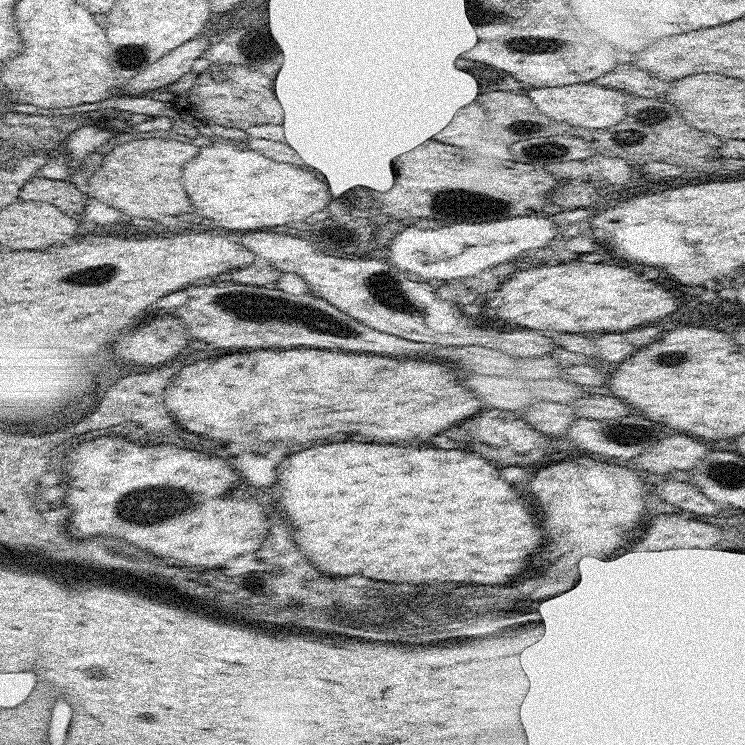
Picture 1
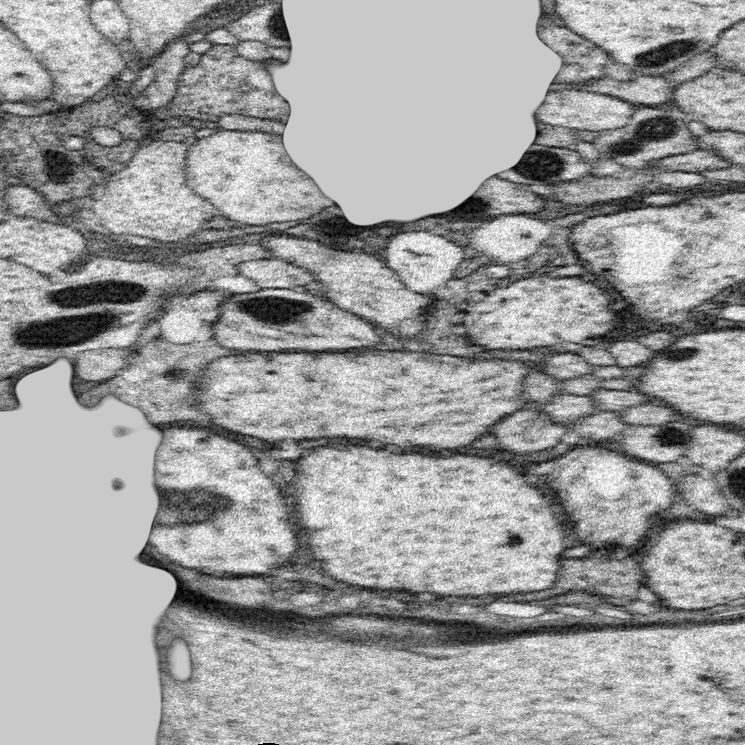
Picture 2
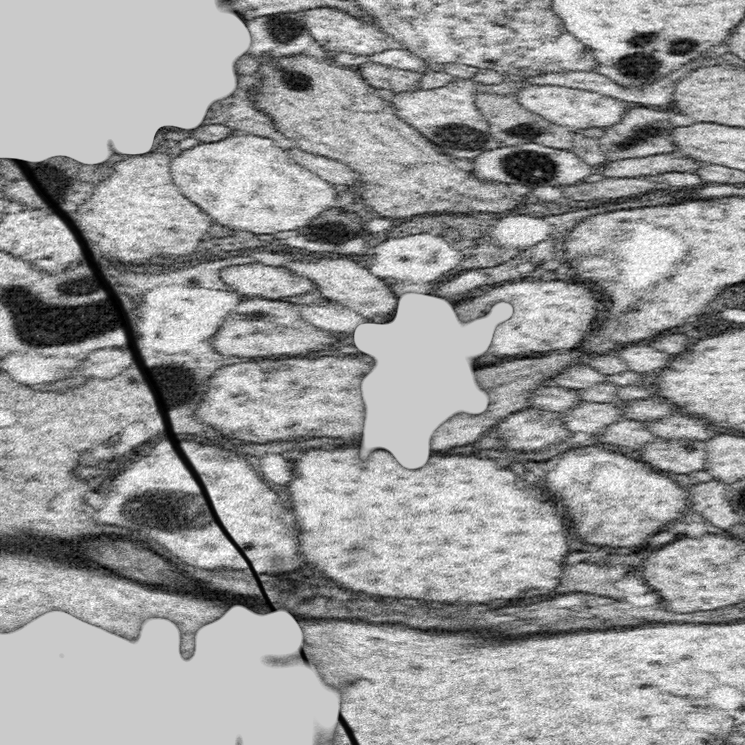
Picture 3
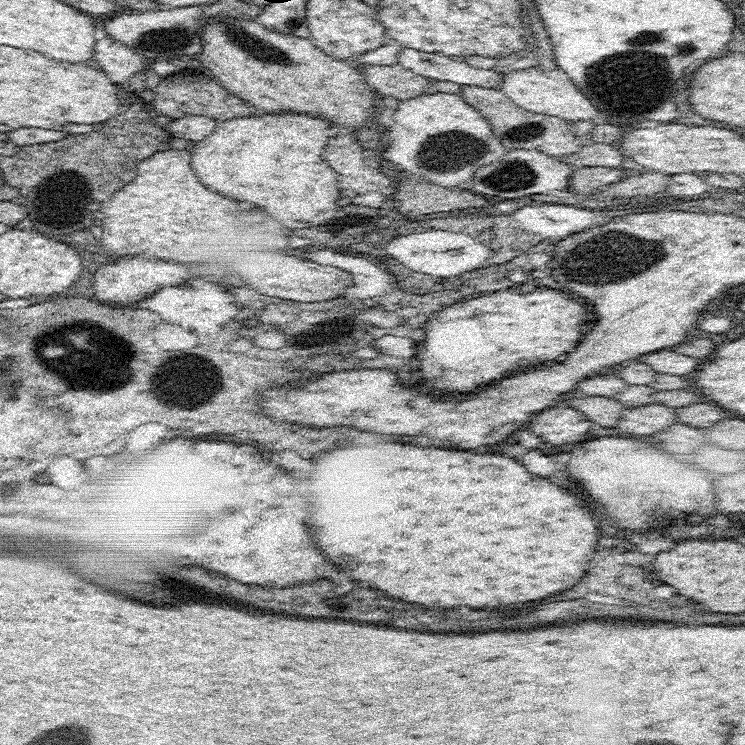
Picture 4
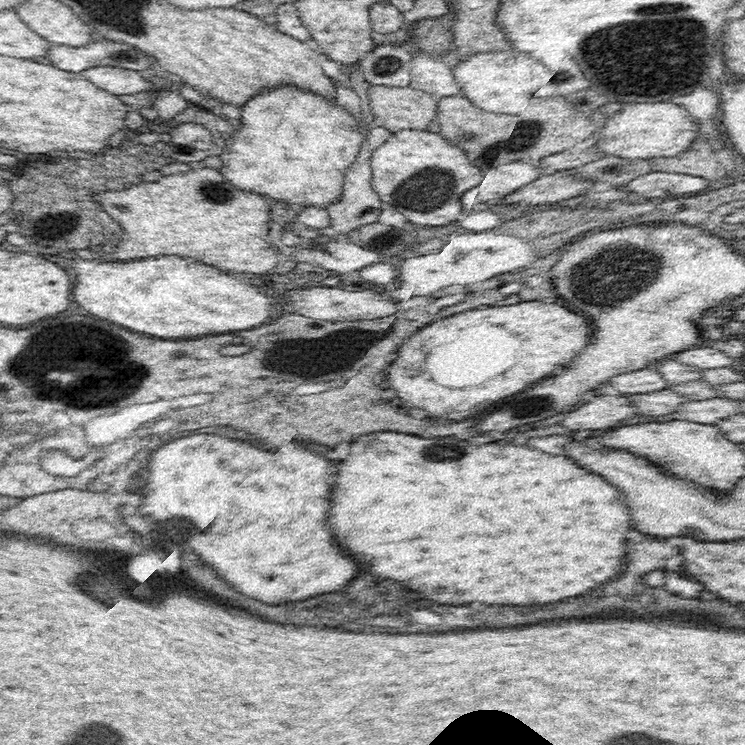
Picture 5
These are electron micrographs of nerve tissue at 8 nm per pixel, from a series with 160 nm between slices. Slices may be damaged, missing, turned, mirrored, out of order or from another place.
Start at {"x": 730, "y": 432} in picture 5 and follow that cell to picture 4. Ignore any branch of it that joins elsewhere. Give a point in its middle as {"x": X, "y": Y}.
{"x": 680, "y": 438}

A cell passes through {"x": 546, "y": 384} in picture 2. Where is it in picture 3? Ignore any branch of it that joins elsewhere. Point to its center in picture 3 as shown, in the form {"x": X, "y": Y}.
{"x": 555, "y": 399}

